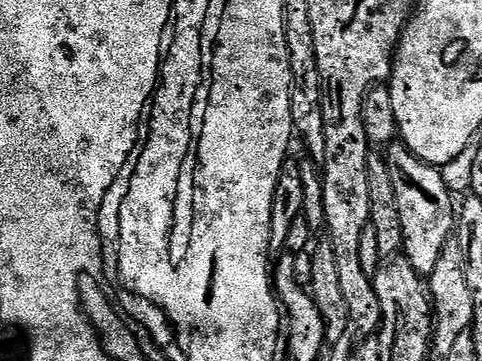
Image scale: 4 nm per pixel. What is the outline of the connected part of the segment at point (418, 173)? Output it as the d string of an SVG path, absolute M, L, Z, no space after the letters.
M400 149L400 154L386 155L387 171L390 178L393 180L393 192L397 192L397 212L401 212L401 232L403 233L403 248L402 253L409 260L409 264L413 264L413 268L419 274L430 276L437 268L437 260L443 251L444 242L448 241L447 234L457 222L457 210L451 201L453 195L448 190L445 180L443 179L443 171L440 167L430 166L427 162L421 161L416 154L410 150Z

